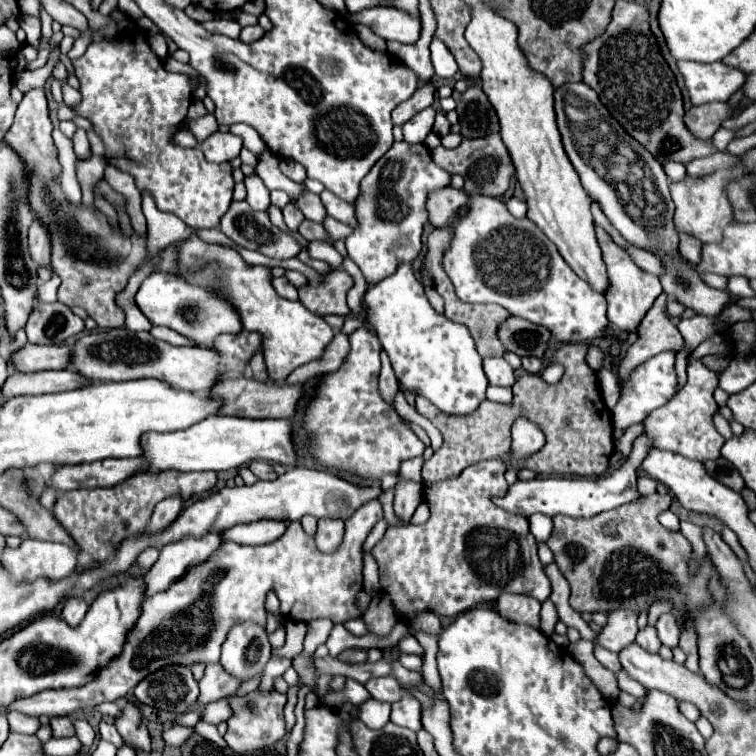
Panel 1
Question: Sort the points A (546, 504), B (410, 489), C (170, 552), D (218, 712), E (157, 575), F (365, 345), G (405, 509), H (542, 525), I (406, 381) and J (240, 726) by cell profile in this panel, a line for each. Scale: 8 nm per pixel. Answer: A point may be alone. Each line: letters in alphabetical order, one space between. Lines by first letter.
A
B G
C E
D
F
H
I
J

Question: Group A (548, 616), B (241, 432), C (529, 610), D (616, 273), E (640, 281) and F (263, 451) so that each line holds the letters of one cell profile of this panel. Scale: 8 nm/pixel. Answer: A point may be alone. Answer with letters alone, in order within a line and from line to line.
A
B F
C
D E

